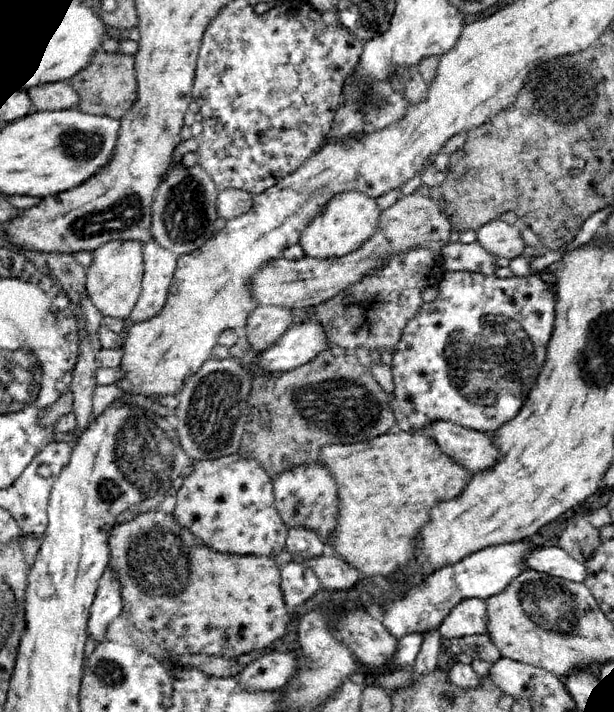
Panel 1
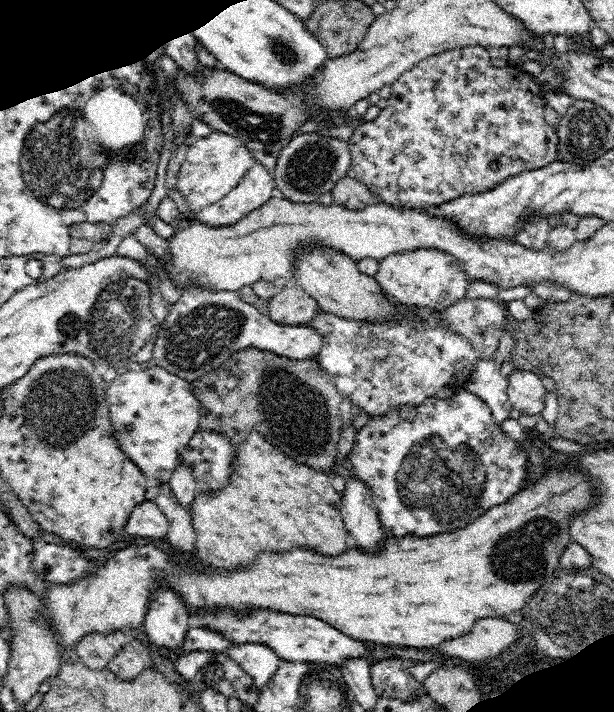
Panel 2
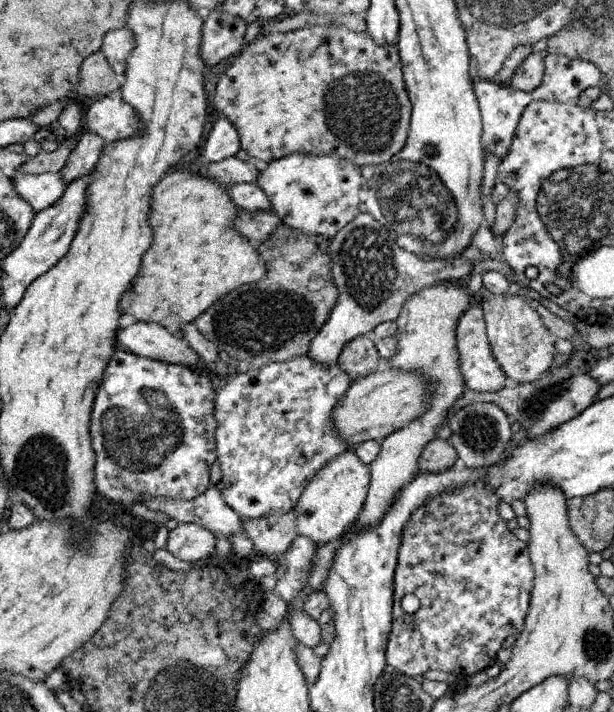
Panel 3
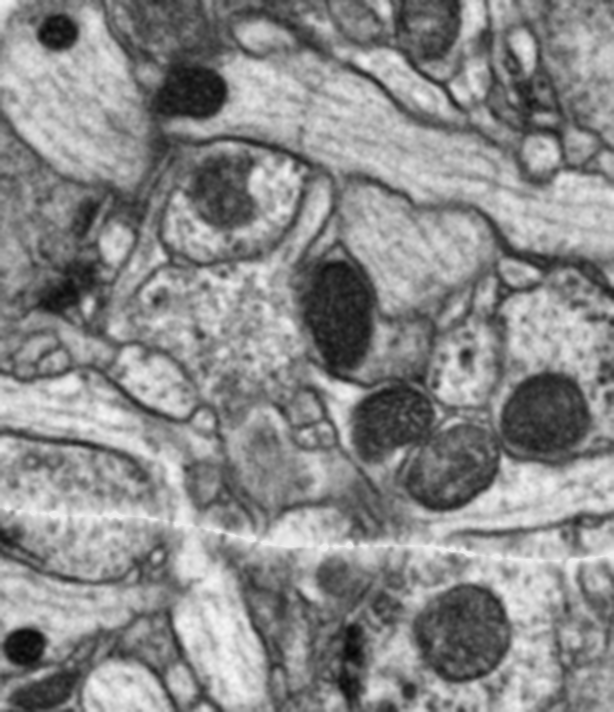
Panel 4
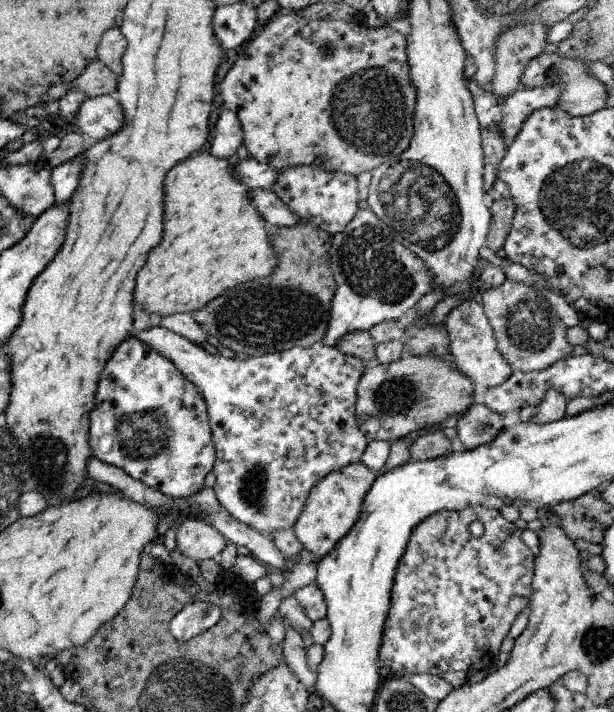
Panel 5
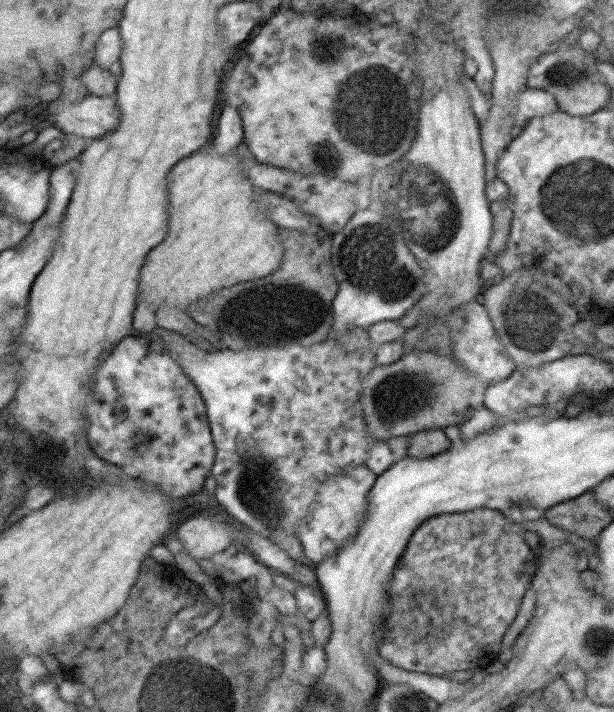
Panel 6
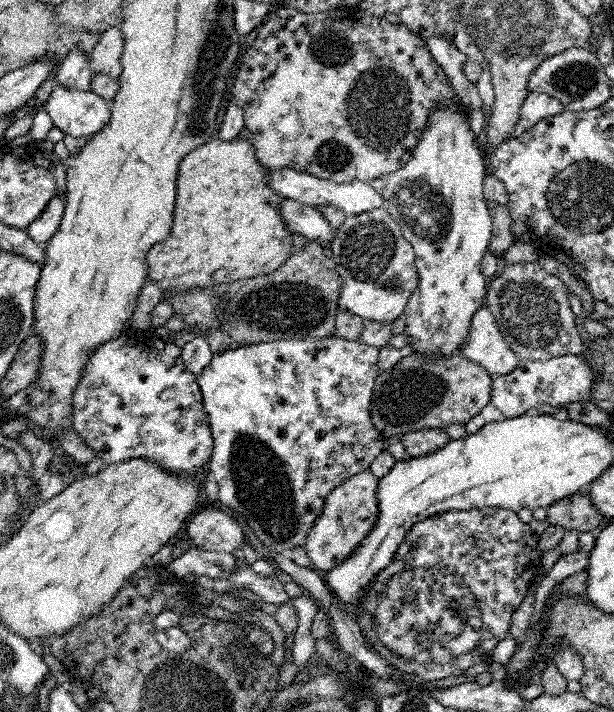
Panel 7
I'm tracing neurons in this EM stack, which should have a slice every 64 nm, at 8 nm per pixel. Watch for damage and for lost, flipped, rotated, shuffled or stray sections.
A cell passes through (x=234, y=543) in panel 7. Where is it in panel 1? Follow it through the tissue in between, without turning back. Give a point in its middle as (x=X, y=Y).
(x=505, y=241)

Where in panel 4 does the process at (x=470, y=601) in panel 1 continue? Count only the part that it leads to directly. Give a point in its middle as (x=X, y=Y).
(x=468, y=89)

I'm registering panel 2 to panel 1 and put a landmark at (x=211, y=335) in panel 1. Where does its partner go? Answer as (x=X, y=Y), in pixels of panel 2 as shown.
(x=250, y=276)

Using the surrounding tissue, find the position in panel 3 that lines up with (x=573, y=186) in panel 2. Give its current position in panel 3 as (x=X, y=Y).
(x=357, y=668)

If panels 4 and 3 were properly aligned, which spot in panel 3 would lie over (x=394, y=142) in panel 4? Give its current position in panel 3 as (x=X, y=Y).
(x=93, y=263)

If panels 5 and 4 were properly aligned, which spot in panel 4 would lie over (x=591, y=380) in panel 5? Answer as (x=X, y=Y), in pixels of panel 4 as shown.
(x=289, y=640)

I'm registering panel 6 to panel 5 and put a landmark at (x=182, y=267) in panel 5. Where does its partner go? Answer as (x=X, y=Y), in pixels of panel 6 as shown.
(x=182, y=267)

